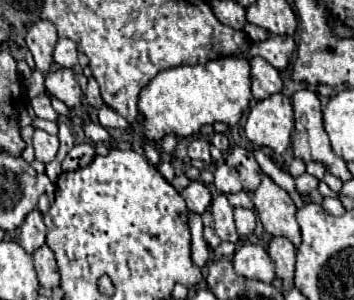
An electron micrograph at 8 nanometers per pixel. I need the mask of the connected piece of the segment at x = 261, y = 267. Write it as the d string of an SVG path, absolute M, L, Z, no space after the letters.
M243 242L243 246L233 256L233 266L239 276L249 278L249 280L261 280L261 282L271 284L277 278L271 256L259 244Z

